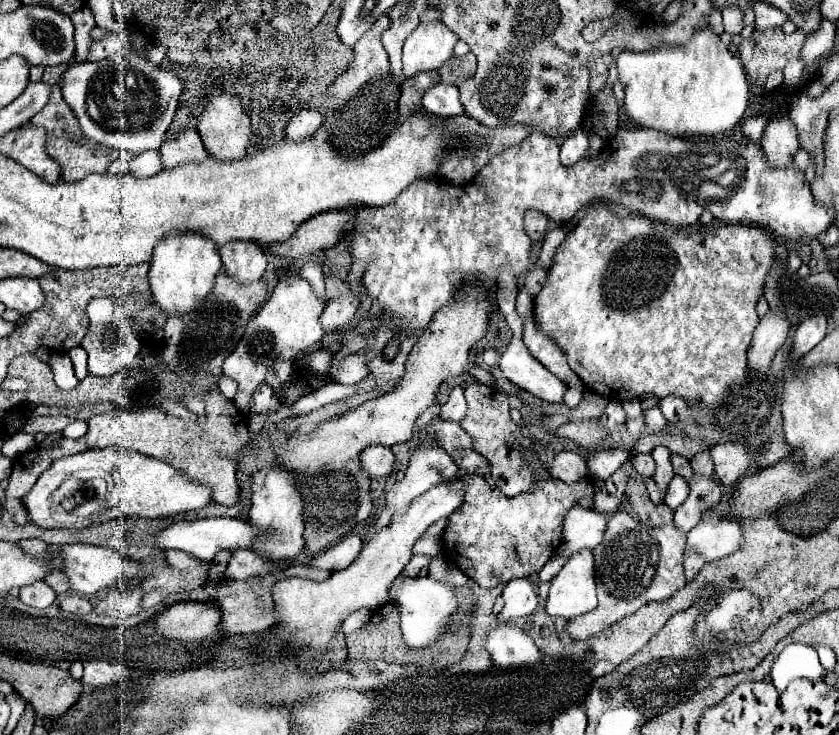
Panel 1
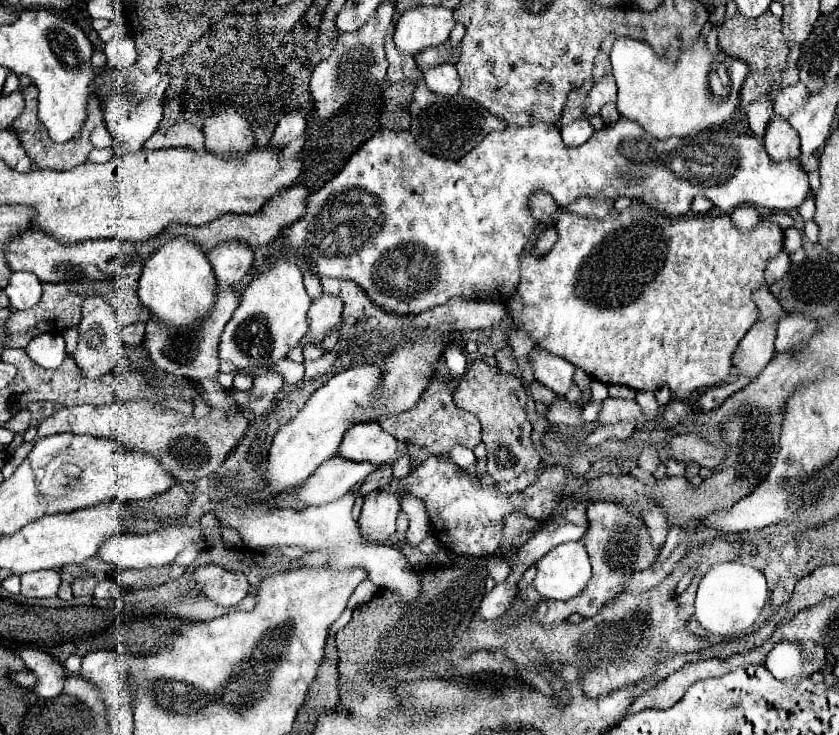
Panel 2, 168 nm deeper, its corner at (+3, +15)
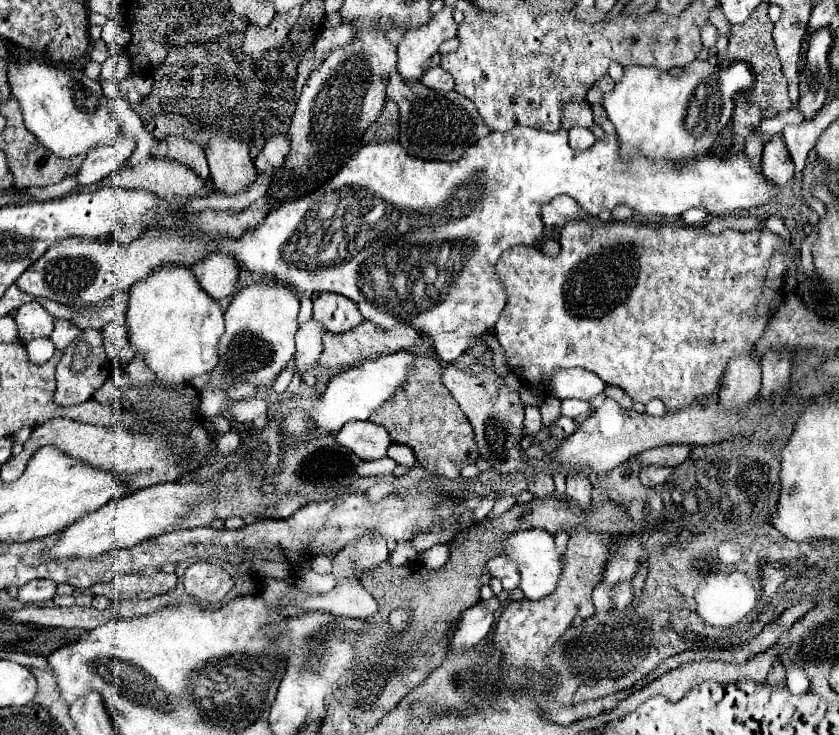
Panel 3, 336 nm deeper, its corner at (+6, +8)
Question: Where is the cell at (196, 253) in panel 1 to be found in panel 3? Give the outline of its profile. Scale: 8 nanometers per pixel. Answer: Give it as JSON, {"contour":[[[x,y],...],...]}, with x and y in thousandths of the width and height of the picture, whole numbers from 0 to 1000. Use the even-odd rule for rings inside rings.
{"contour":[[[216,359],[194,362],[173,381],[156,389],[154,397],[154,419],[151,419],[151,454],[163,482],[173,490],[173,495],[185,506],[187,517],[197,525],[211,525],[218,520],[228,520],[232,512],[247,509],[259,498],[259,468],[266,454],[266,422],[251,403],[240,397],[237,384],[232,384],[230,370]]]}

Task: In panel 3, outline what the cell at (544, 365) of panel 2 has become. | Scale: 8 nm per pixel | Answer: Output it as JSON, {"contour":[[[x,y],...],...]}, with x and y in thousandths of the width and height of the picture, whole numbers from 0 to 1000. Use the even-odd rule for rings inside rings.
{"contour":[[[678,501],[678,503],[664,503],[659,509],[657,536],[666,544],[673,544],[673,541],[704,544],[707,539],[716,536],[721,525],[723,522],[707,506],[695,501]]]}

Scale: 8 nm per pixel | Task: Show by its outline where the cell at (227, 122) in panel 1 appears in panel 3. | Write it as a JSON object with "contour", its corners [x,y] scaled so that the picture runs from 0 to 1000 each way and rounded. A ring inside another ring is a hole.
{"contour":[[[263,180],[251,188],[244,210],[251,231],[251,248],[263,264],[290,264],[306,245],[306,231],[297,215],[292,193],[278,190],[273,182]]]}

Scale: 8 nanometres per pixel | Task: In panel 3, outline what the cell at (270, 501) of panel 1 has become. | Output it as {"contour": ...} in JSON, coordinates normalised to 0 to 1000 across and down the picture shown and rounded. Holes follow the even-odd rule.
{"contour":[[[476,476],[449,490],[437,490],[426,501],[416,501],[402,509],[392,522],[387,536],[380,541],[375,558],[371,561],[371,571],[380,580],[385,590],[402,588],[416,571],[437,571],[445,558],[449,558],[478,522],[483,522],[487,503],[492,501],[495,482],[485,476]]]}

